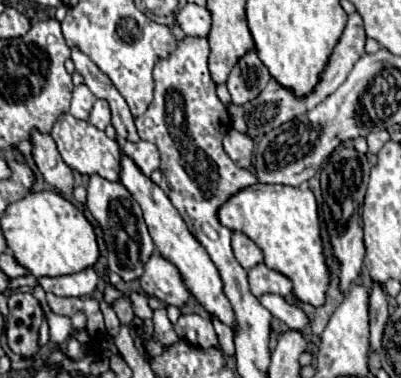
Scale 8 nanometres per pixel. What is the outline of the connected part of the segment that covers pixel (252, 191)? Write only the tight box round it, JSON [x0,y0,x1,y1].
[217,182,329,306]

